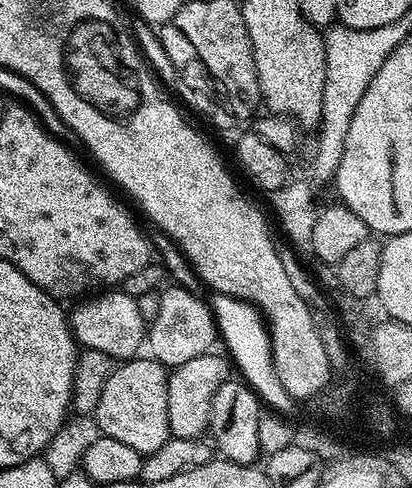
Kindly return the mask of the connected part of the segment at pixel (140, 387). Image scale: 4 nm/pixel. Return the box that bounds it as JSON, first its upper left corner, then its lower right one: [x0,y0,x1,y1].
[94,355,170,455]

